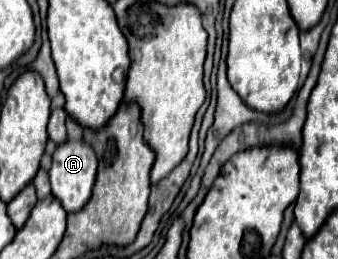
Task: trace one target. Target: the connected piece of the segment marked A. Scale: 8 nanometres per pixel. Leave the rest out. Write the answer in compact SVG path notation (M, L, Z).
M67 139L67 141L57 145L57 149L53 153L53 165L49 169L51 191L61 201L61 205L67 213L79 211L89 201L91 189L93 189L93 183L95 183L95 173L97 173L97 157L85 141Z

